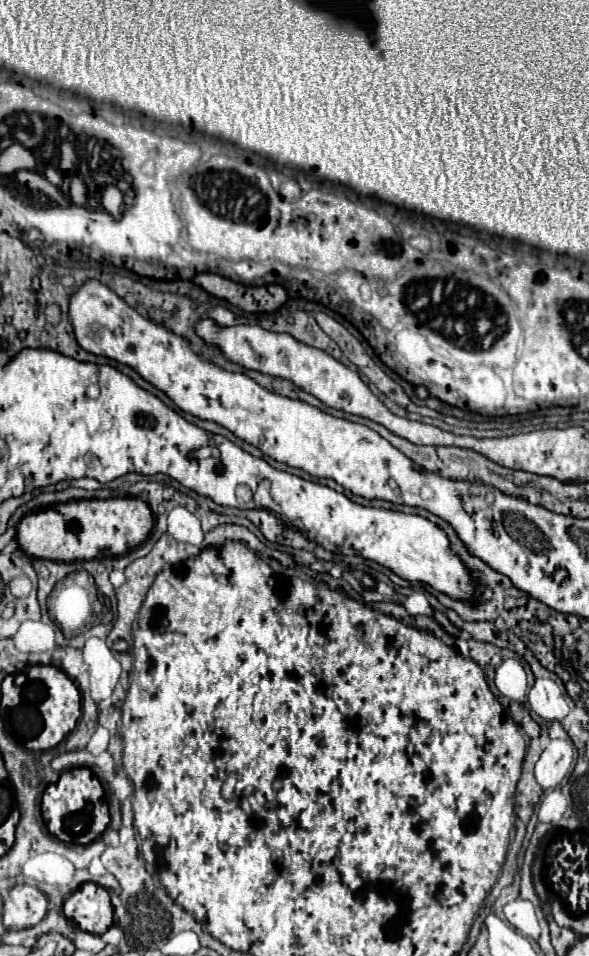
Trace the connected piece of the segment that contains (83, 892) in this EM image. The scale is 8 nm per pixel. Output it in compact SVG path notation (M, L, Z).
M92 882L82 884L64 902L64 916L68 916L76 928L90 934L104 934L112 926L112 914L110 894Z

